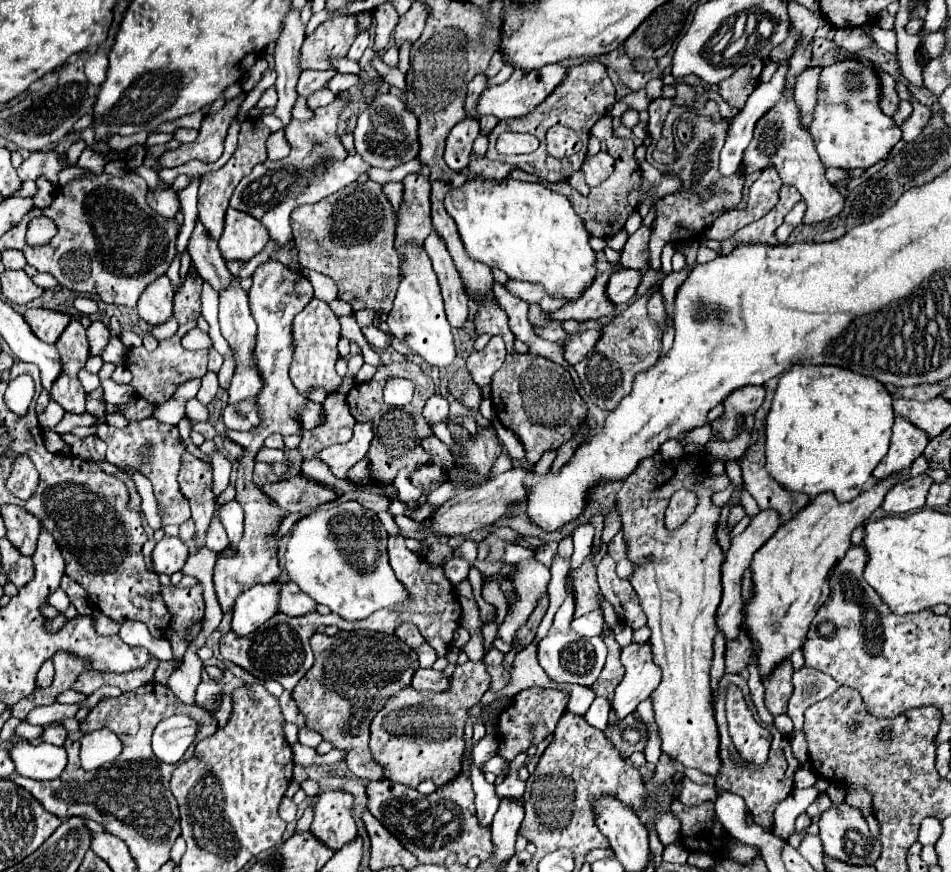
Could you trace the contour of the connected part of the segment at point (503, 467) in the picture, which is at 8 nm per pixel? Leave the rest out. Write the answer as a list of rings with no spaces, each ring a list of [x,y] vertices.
[[[502,453],[496,462],[494,462],[491,470],[490,475],[497,476],[510,470],[513,467],[512,460],[506,453]]]

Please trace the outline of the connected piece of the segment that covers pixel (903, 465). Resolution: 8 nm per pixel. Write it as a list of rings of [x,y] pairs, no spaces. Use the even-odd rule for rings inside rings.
[[[898,416],[892,428],[892,442],[888,454],[880,460],[878,468],[874,470],[874,478],[890,476],[892,472],[902,472],[912,466],[912,462],[924,452],[928,444],[926,432],[914,426],[904,416]]]

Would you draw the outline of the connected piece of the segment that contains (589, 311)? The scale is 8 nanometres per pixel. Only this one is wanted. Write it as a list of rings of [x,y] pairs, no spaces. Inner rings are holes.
[[[607,271],[598,274],[594,284],[588,288],[588,292],[582,298],[578,298],[578,302],[566,304],[560,310],[556,310],[554,314],[550,314],[552,320],[570,320],[572,318],[572,320],[586,322],[592,318],[604,318],[604,316],[612,314],[616,310],[616,304],[606,294],[606,286],[608,286],[612,273],[614,272]]]

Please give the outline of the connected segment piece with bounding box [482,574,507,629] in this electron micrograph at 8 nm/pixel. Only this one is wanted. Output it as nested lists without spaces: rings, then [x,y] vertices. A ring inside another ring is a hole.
[[[496,574],[492,577],[491,581],[486,582],[482,588],[484,600],[494,605],[497,609],[496,622],[498,624],[498,629],[507,612],[506,599],[500,588],[501,579],[503,579],[503,576],[501,574]]]

